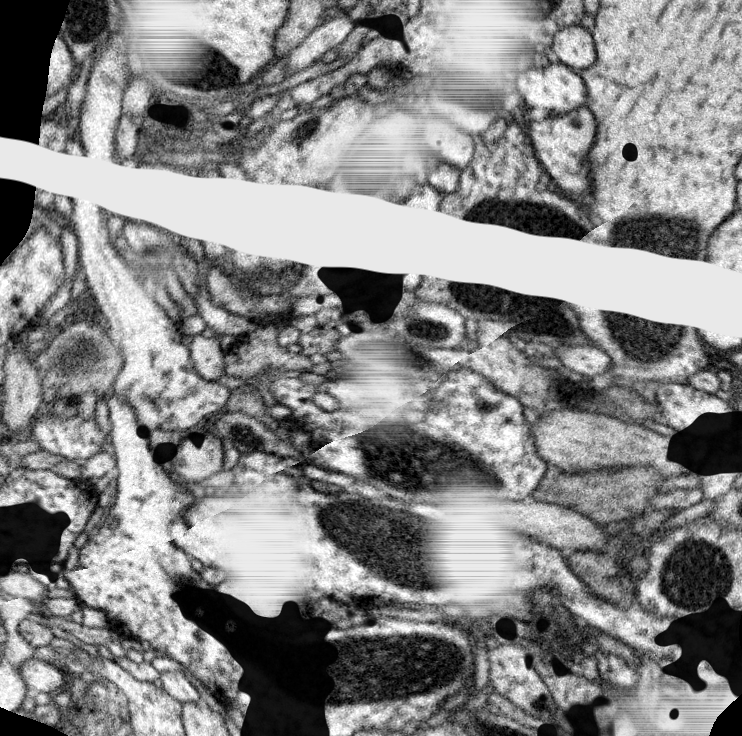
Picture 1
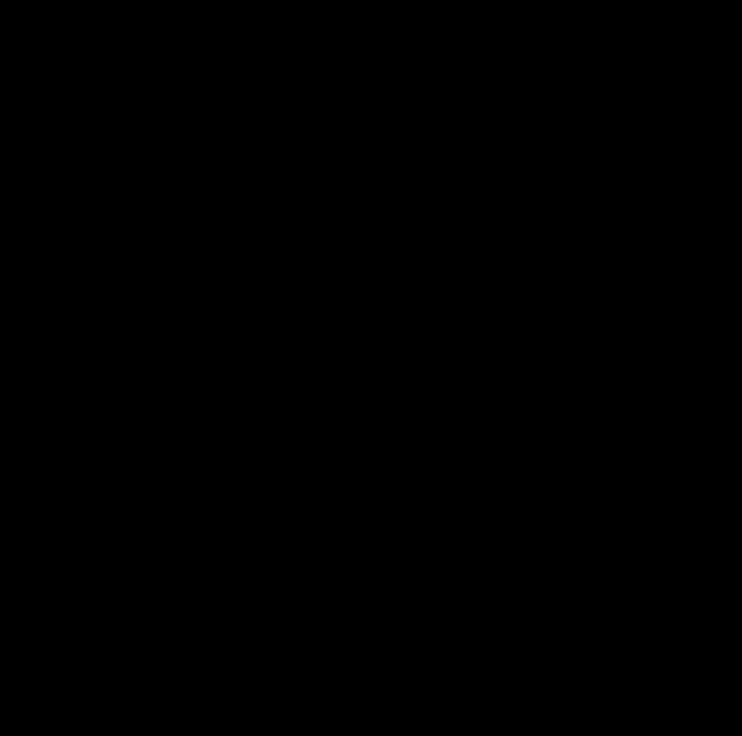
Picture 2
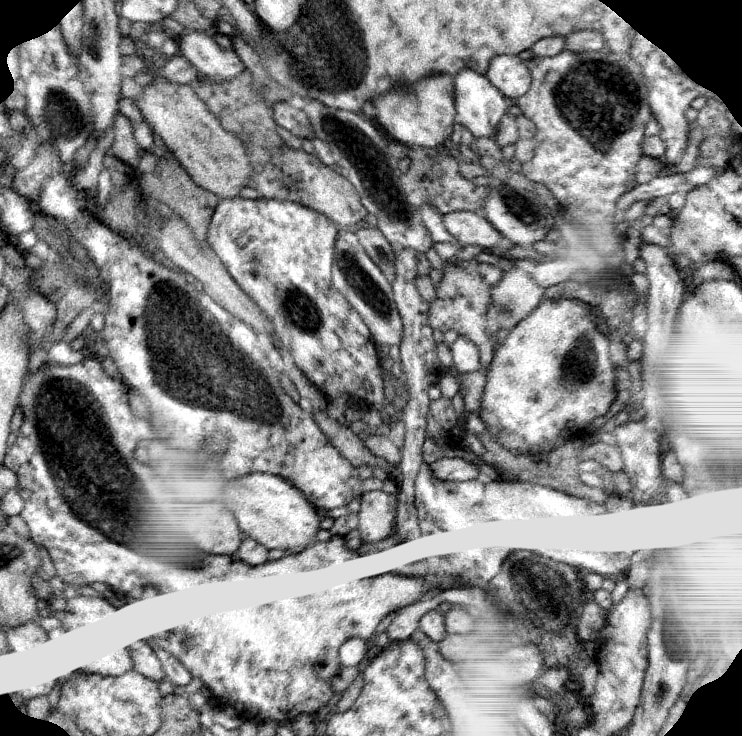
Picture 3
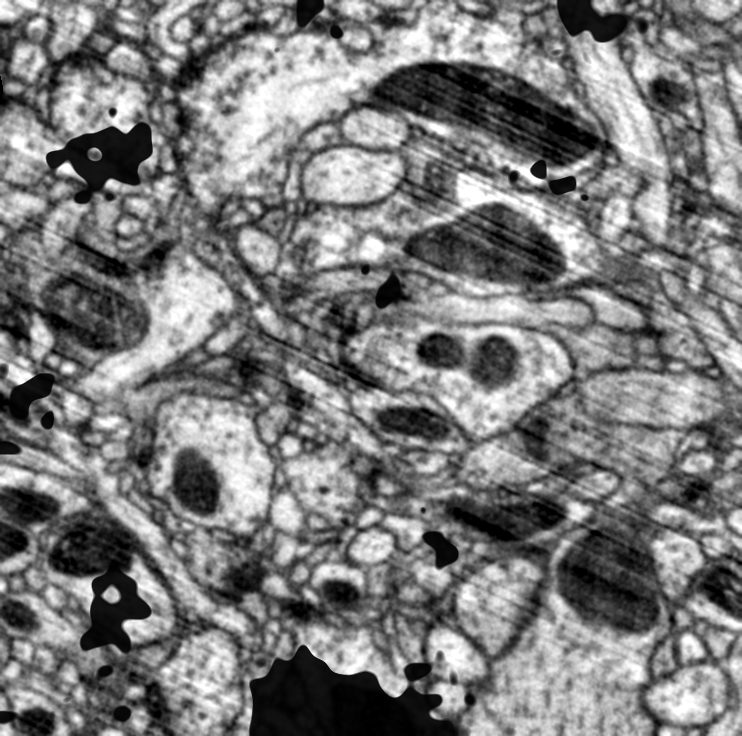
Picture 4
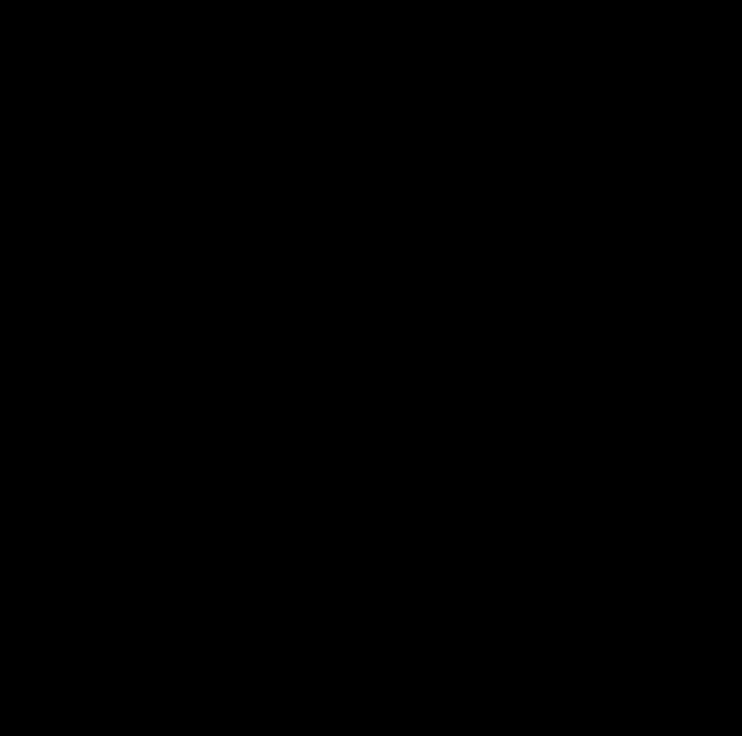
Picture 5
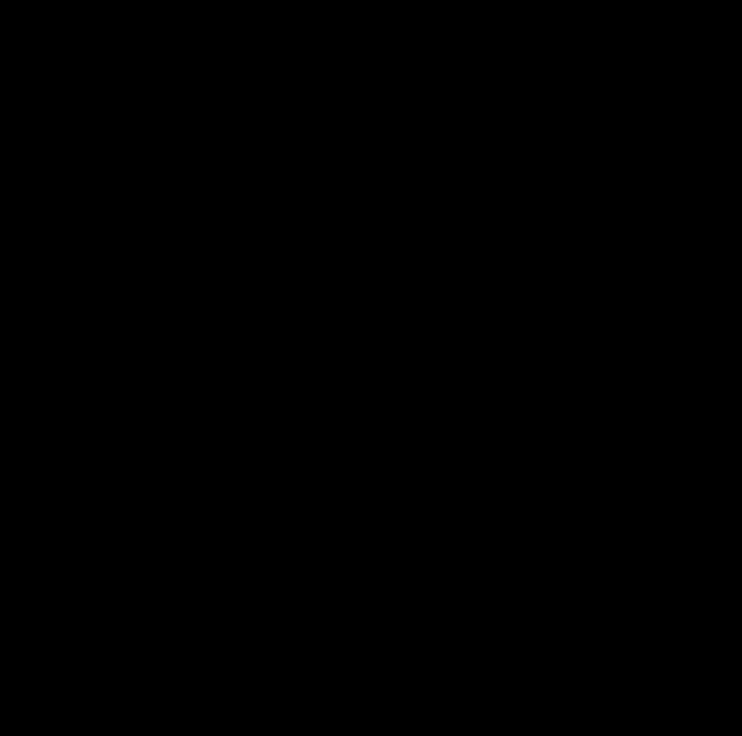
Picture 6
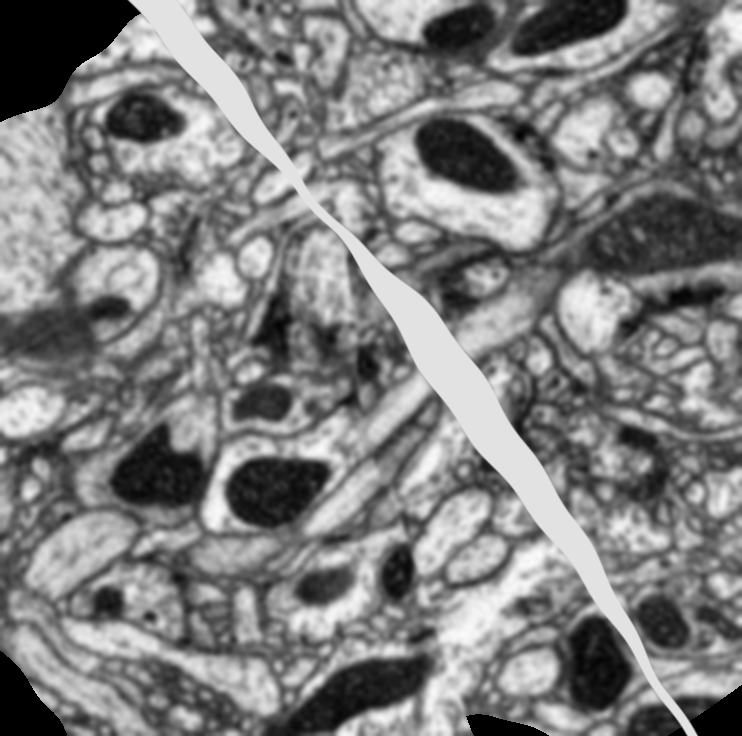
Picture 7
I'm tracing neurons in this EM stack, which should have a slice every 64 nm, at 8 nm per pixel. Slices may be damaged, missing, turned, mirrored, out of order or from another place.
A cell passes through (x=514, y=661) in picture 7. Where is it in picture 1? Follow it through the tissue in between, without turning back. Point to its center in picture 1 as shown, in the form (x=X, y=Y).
(x=206, y=733)

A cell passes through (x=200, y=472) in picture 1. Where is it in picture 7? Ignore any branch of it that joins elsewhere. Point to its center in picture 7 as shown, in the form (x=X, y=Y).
(x=539, y=360)

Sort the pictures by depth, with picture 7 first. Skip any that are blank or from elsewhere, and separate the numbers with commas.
7, 4, 3, 1

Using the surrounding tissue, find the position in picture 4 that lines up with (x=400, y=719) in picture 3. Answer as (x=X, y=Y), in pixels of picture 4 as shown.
(x=102, y=117)

